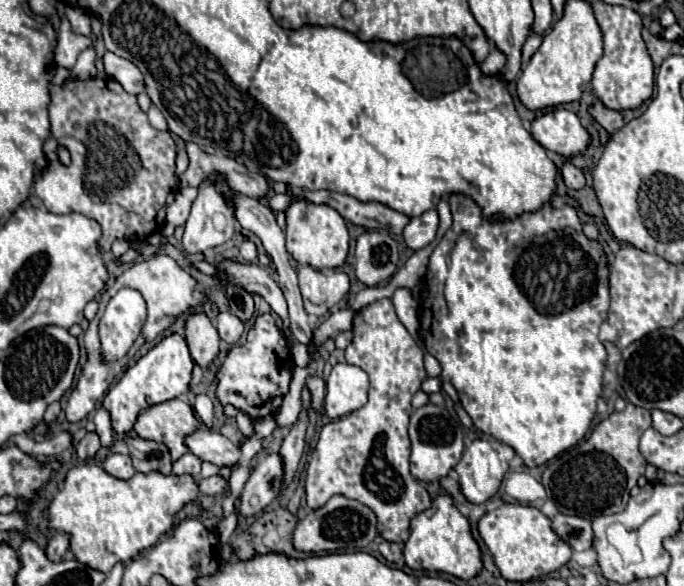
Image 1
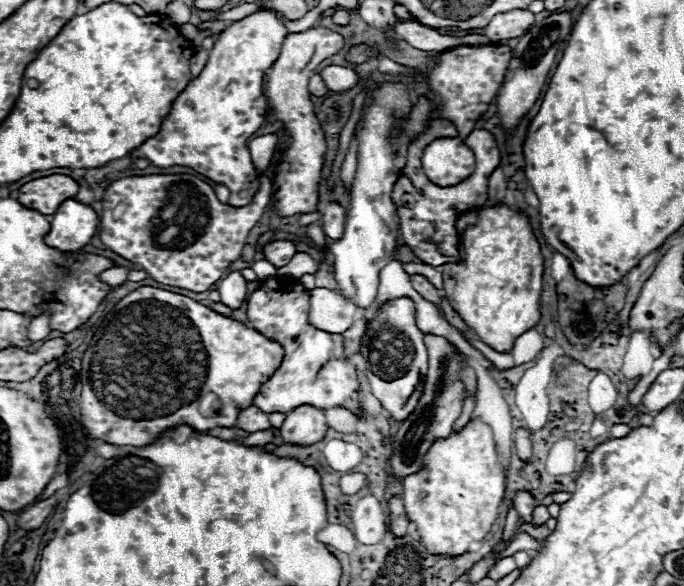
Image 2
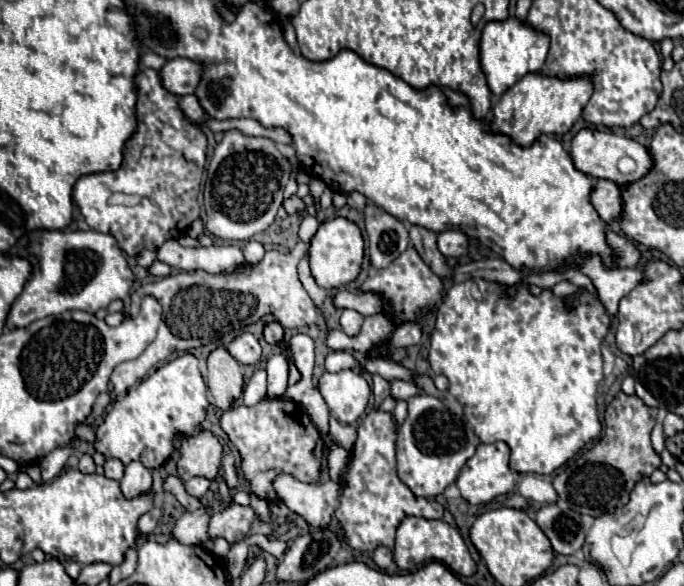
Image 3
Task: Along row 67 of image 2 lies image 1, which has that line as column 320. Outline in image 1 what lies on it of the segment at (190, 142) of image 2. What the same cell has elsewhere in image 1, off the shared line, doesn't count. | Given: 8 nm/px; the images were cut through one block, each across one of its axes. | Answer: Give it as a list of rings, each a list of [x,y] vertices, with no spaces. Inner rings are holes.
[[[294,202],[286,210],[286,248],[290,256],[318,270],[334,270],[344,264],[350,248],[350,234],[344,218],[330,206],[310,204],[310,202]]]

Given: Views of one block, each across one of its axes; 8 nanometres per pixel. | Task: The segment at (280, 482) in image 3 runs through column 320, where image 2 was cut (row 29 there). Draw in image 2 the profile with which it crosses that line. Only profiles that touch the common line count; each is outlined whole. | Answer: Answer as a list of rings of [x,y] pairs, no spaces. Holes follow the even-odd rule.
[[[516,8],[510,12],[496,14],[482,32],[492,42],[500,42],[500,40],[510,40],[510,38],[522,36],[524,32],[528,32],[528,28],[532,24],[534,24],[534,14],[528,10]]]

